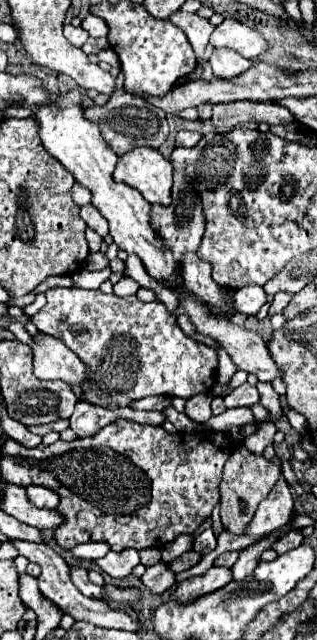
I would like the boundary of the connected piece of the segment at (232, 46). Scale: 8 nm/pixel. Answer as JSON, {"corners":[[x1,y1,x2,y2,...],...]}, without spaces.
{"corners":[[226,18,222,24,218,24,210,36,210,44,214,48,228,48,238,54,242,54,248,60,258,58,264,50,268,50,266,40,252,28,244,26,238,20]]}

